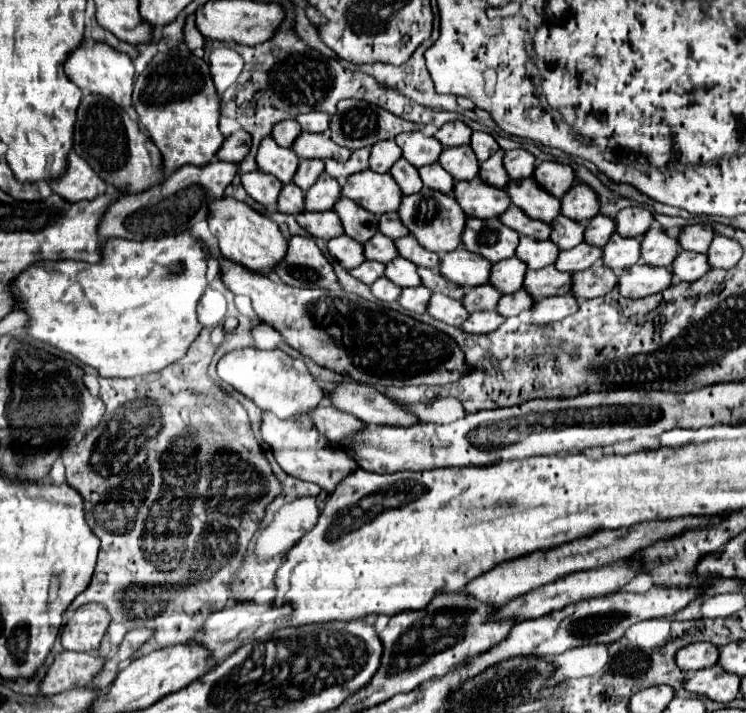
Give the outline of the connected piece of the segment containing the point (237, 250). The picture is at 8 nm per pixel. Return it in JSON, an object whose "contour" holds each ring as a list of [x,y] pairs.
{"contour":[[[221,198],[209,204],[209,230],[219,240],[219,250],[227,260],[243,264],[259,274],[269,274],[275,264],[279,264],[287,252],[287,238],[281,234],[279,226],[267,216],[259,214],[245,202],[235,198]]]}

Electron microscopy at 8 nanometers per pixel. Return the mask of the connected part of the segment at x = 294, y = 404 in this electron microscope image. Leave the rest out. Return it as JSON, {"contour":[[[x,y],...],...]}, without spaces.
{"contour":[[[241,348],[227,352],[217,364],[217,374],[233,390],[251,398],[261,410],[271,410],[277,418],[295,418],[307,414],[327,398],[325,388],[317,384],[303,360],[295,360],[281,350]]]}

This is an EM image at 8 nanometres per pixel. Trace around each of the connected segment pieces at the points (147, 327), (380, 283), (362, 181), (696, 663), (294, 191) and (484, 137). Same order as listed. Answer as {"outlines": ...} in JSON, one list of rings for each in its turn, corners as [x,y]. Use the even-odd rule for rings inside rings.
{"outlines":[[[[189,232],[141,242],[113,238],[101,244],[101,260],[97,264],[37,260],[37,264],[31,264],[13,280],[11,294],[15,298],[15,308],[27,316],[25,328],[31,338],[75,356],[79,362],[93,366],[101,376],[129,378],[159,372],[185,356],[203,328],[197,320],[197,304],[207,288],[205,270],[203,242]]],[[[377,278],[371,284],[371,292],[381,302],[395,302],[401,294],[401,288],[397,284],[393,284],[391,280],[387,280],[387,278]]],[[[365,170],[345,180],[345,184],[341,186],[341,196],[353,200],[375,216],[381,216],[385,212],[395,212],[403,194],[389,174]]],[[[697,642],[697,644],[689,644],[685,648],[681,648],[675,656],[675,662],[681,670],[689,672],[689,670],[701,670],[701,668],[709,668],[713,664],[717,664],[719,658],[719,648],[709,644],[709,642]]],[[[293,182],[285,184],[281,188],[281,196],[277,200],[277,210],[283,214],[299,214],[305,208],[305,196],[303,190],[297,188]]],[[[473,132],[471,136],[471,148],[475,152],[475,156],[479,158],[479,162],[487,160],[493,152],[499,150],[499,144],[495,142],[495,138],[487,132]]]]}

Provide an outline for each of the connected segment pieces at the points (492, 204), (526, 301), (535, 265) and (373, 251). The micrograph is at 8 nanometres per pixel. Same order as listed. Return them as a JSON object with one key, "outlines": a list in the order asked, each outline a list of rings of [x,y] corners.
{"outlines":[[[[481,178],[463,180],[455,184],[457,188],[453,186],[453,198],[469,218],[483,218],[483,220],[497,218],[511,204],[505,190],[493,188],[491,184],[485,184]]],[[[521,288],[513,294],[507,294],[507,296],[501,296],[499,304],[497,304],[497,312],[503,316],[503,318],[511,318],[511,316],[517,316],[521,314],[523,310],[529,310],[533,306],[533,298]]],[[[521,236],[517,252],[515,252],[519,260],[525,260],[529,270],[539,270],[539,268],[555,264],[557,254],[559,250],[551,240],[533,240],[529,236]]],[[[379,232],[373,236],[373,240],[367,240],[363,246],[365,246],[365,260],[377,260],[387,264],[397,256],[397,248],[393,240],[389,240],[387,236],[381,236]]]]}

